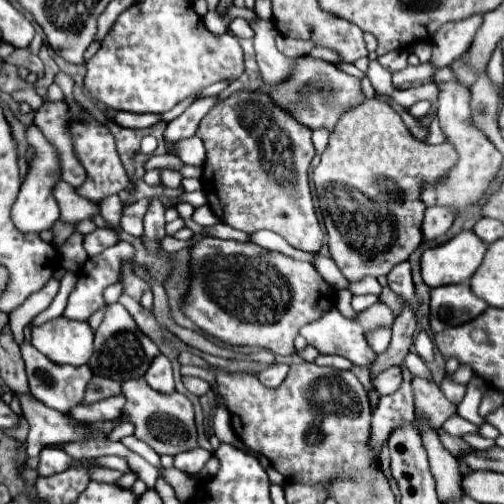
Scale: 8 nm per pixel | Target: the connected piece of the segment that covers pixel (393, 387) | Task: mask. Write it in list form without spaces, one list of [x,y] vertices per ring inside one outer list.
[[[387,367],[387,369],[383,369],[375,377],[373,385],[375,385],[375,389],[379,391],[381,397],[395,393],[399,389],[399,385],[401,385],[401,369],[399,367]]]

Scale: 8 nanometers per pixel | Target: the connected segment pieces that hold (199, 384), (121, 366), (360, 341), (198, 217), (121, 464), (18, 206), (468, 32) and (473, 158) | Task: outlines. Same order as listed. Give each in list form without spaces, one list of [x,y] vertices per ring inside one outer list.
[[[183,377],[183,385],[193,395],[205,395],[211,389],[211,385],[207,381],[197,379],[197,377]]]
[[[113,303],[107,307],[107,315],[103,317],[103,323],[95,331],[95,351],[89,359],[89,367],[95,375],[113,379],[113,381],[127,381],[127,379],[139,379],[149,369],[151,361],[159,355],[157,345],[139,331],[133,317],[127,313],[127,309],[121,303]]]
[[[377,301],[375,305],[371,305],[369,309],[357,313],[353,319],[347,319],[343,317],[335,307],[319,321],[315,323],[309,323],[305,327],[301,327],[299,335],[303,335],[307,339],[309,345],[313,345],[319,353],[323,355],[341,355],[345,359],[349,359],[353,365],[359,365],[359,367],[367,367],[371,369],[375,359],[377,359],[377,353],[369,347],[367,343],[367,333],[375,331],[375,329],[389,329],[395,321],[395,315],[393,311],[383,303],[383,301]]]
[[[207,205],[195,209],[195,213],[193,213],[193,221],[199,223],[199,225],[203,225],[203,227],[213,227],[215,223],[219,223],[219,219],[211,213],[211,209],[209,209]]]
[[[111,455],[111,457],[103,457],[103,459],[97,459],[101,465],[105,465],[105,467],[111,467],[111,469],[117,469],[117,471],[121,471],[121,473],[127,473],[129,471],[129,465],[127,465],[127,461],[123,459],[123,457],[119,457],[119,455]]]
[[[35,125],[27,129],[27,141],[33,147],[33,157],[27,165],[27,175],[23,179],[19,197],[13,205],[11,219],[15,227],[19,227],[19,231],[23,233],[41,233],[45,229],[51,229],[53,223],[59,219],[59,205],[53,197],[53,189],[61,181],[61,161],[55,145],[51,145]]]
[[[471,15],[463,21],[445,23],[439,31],[435,31],[435,37],[431,37],[433,55],[429,61],[435,67],[435,71],[451,65],[453,61],[459,59],[459,55],[467,51],[467,47],[471,47],[473,37],[481,27],[481,21],[483,21],[481,15],[475,17]]]
[[[445,81],[445,83],[437,83],[439,87],[439,121],[441,127],[447,135],[447,141],[455,145],[455,149],[459,151],[459,163],[455,165],[455,171],[451,171],[451,175],[447,177],[447,181],[443,185],[435,185],[435,187],[425,187],[423,191],[423,201],[431,207],[431,205],[453,205],[455,213],[459,209],[463,209],[467,203],[475,203],[481,201],[489,181],[493,179],[493,175],[497,173],[503,155],[491,145],[491,141],[473,125],[469,125],[469,91],[467,87],[463,87],[459,81]]]

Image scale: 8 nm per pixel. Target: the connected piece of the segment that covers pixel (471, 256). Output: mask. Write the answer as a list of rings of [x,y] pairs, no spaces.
[[[461,231],[447,243],[421,255],[421,277],[429,287],[467,283],[481,265],[487,245],[471,231]]]

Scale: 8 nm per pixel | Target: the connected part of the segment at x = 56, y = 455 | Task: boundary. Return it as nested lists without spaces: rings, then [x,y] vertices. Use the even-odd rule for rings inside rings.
[[[45,447],[39,455],[39,465],[37,465],[37,471],[39,475],[47,477],[47,475],[55,475],[55,473],[61,473],[63,469],[67,469],[71,463],[71,457],[65,455],[65,451],[61,449],[49,449]]]

